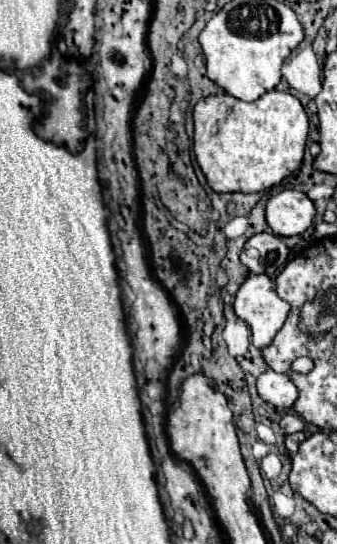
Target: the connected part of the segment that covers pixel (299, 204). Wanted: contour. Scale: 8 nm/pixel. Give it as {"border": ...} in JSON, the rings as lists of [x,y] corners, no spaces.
{"border":[[[283,190],[269,198],[265,208],[267,224],[277,236],[297,236],[313,226],[315,206],[299,190]]]}

